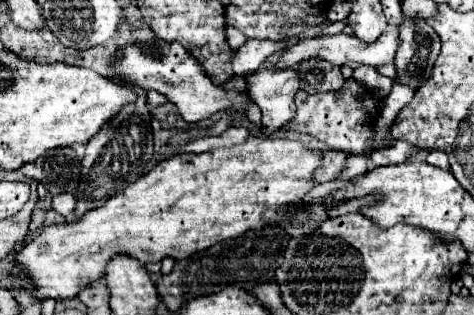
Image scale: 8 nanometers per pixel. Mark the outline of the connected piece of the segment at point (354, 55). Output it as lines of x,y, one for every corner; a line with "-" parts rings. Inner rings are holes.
388,25
386,31
372,43
364,43
360,41
356,35
324,35
324,37
314,37
314,39
304,39
300,43
296,43
294,47
286,49
282,59
278,61
278,67
296,67
300,61
308,59
308,57
322,57
326,61
330,61
332,65
348,65
348,63
364,63
364,65
384,65
384,63
392,63
396,57
396,51
400,47
400,39
398,39
398,27
396,25

